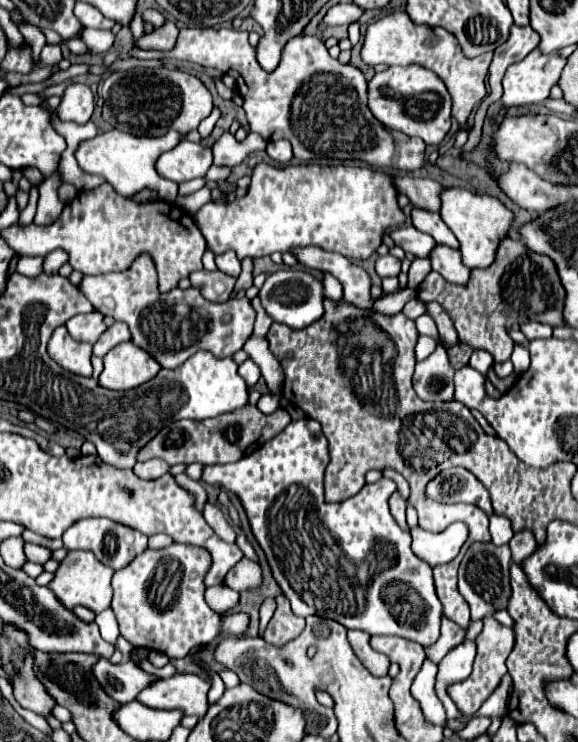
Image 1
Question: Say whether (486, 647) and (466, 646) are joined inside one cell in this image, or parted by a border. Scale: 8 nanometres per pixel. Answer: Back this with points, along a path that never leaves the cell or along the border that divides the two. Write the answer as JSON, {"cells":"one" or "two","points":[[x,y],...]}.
{"cells":"two","points":[[452,699],[448,694],[448,688],[455,683],[465,681],[472,673],[472,666],[476,658],[476,645],[474,641]]}

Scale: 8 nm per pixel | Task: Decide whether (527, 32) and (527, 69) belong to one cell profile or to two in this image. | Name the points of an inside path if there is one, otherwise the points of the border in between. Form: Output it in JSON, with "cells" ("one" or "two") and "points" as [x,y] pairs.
{"cells":"two","points":[[499,104],[504,93],[502,80],[505,71],[512,64],[522,61],[533,49],[538,48]]}

